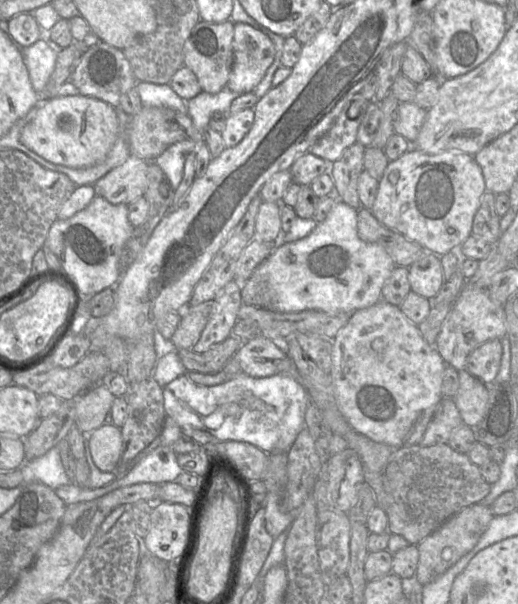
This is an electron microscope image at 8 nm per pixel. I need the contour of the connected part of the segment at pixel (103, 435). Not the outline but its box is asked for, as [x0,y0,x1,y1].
[84,424,123,472]

